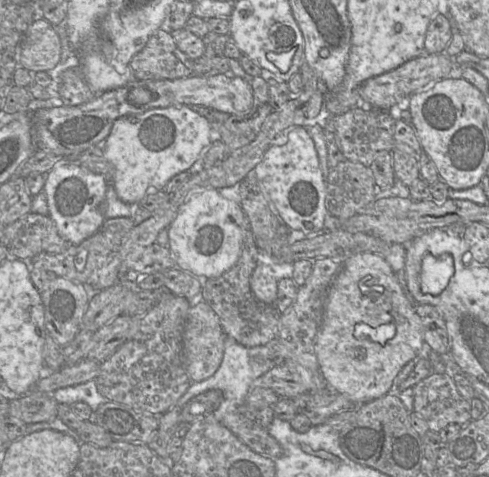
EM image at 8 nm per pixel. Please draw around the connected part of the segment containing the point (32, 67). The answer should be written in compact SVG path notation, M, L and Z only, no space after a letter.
M35 20L19 44L19 65L32 73L49 72L61 59L60 38L47 20Z

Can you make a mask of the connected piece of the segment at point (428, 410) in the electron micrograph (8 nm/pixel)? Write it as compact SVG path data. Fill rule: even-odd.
M435 373L413 386L413 411L420 415L428 425L429 430L439 433L444 427L456 423L463 427L471 420L471 401L464 399L459 393L452 377L444 373Z

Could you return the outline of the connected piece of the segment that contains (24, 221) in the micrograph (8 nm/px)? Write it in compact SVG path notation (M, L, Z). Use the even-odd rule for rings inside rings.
M33 212L5 227L3 244L9 254L26 263L40 253L61 253L71 246L59 235L49 215Z

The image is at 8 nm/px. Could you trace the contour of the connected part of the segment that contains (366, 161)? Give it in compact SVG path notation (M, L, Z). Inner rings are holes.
M358 105L336 117L337 143L345 159L369 166L379 152L392 152L395 122L389 111L369 105Z

